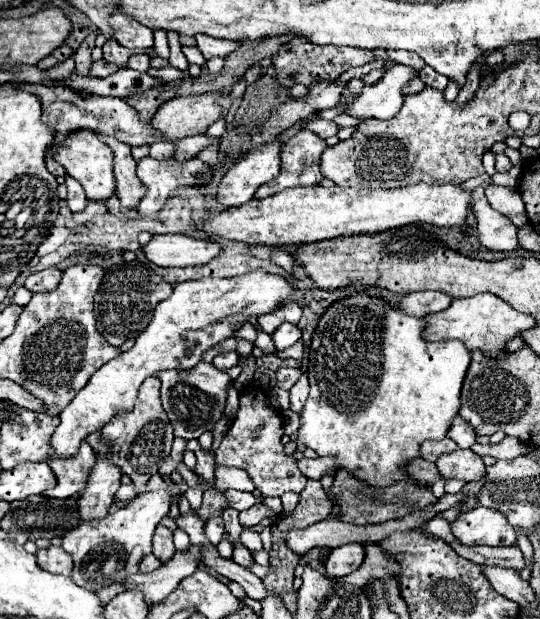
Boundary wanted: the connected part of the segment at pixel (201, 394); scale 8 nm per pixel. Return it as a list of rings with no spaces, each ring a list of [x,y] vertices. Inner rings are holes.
[[[200,362],[192,370],[164,370],[156,376],[162,382],[162,388],[160,388],[162,408],[168,412],[168,418],[174,424],[174,434],[176,436],[180,436],[184,440],[198,438],[204,432],[212,430],[216,420],[222,418],[228,388],[232,384],[232,378],[226,372],[216,370],[208,362]]]

